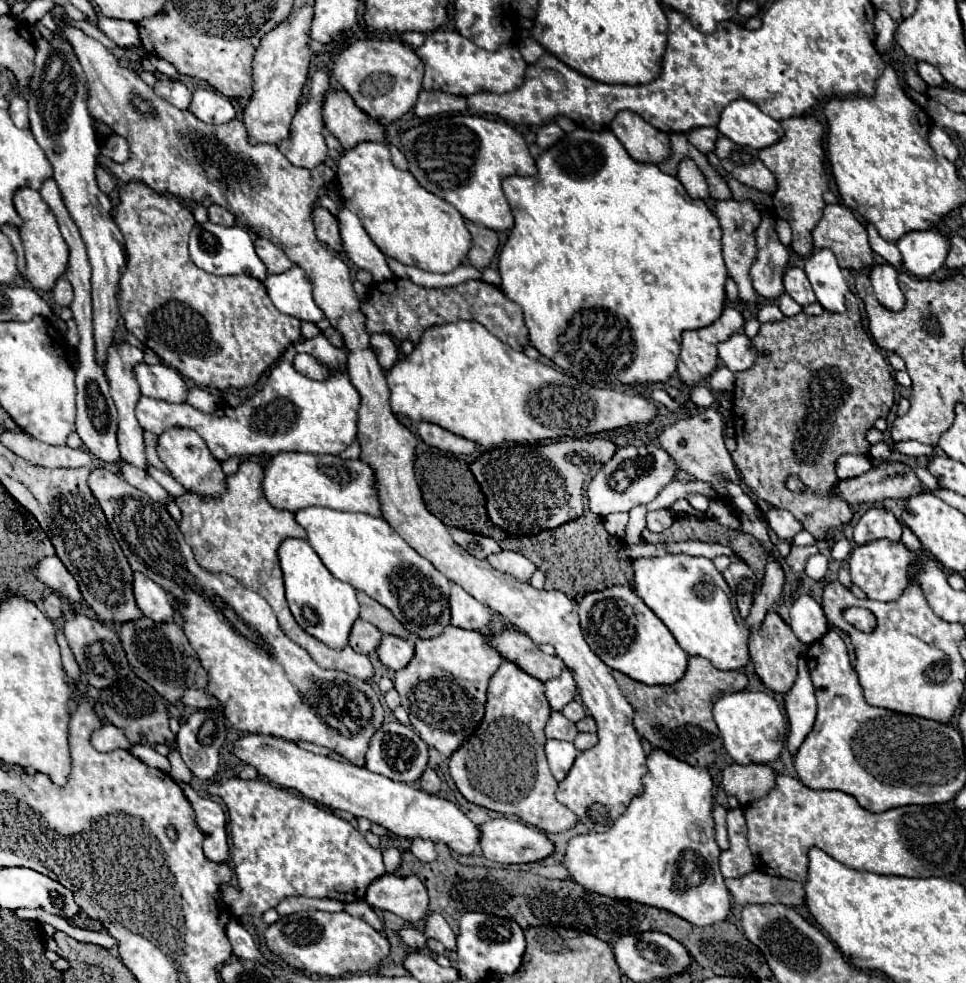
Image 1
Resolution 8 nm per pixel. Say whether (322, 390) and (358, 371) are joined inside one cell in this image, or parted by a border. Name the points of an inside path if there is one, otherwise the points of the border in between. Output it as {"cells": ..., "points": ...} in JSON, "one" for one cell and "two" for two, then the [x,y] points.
{"cells":"two","points":[[344,348],[347,350],[346,370],[349,374],[351,385],[355,387],[360,395],[356,440]]}

